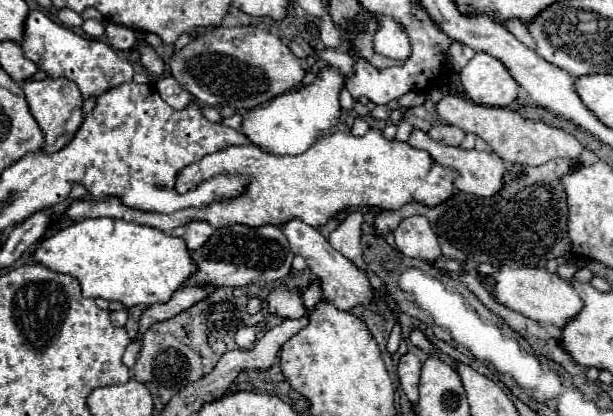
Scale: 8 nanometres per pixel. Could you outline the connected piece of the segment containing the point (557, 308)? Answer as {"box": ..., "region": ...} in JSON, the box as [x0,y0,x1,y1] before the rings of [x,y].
{"box":[475,262,583,328],"region":[[[481,262],[477,264],[475,272],[481,280],[487,280],[487,276],[497,280],[497,286],[491,288],[491,294],[499,304],[535,320],[541,326],[553,325],[563,328],[565,322],[583,308],[579,294],[557,272],[551,274],[545,268],[537,268],[537,266],[509,268],[507,264],[495,264],[495,262]]]}

